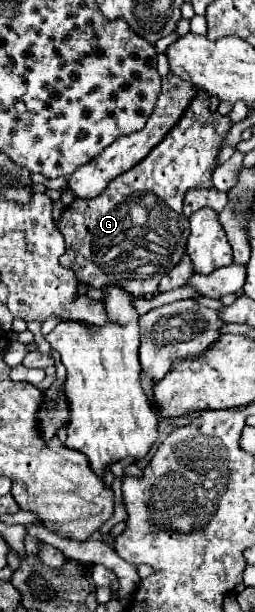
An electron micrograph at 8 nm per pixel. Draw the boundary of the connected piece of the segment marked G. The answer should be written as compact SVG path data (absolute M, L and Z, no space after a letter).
M198 91L196 111L184 111L182 119L166 133L150 155L136 167L112 179L94 199L74 199L56 223L66 239L62 265L94 289L104 285L126 287L134 297L156 293L160 279L186 251L188 217L182 215L184 193L192 187L212 187L212 171L224 135L232 127L228 115L208 111L208 95Z

